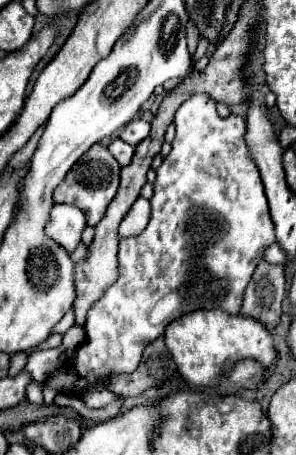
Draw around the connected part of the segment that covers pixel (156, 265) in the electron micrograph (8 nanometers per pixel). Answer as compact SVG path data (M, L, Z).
M198 93L178 107L174 123L176 137L172 141L172 151L156 169L154 197L150 199L150 223L138 237L120 241L118 279L106 289L96 305L88 309L84 325L86 341L76 349L76 361L70 365L76 381L68 381L68 377L52 381L52 385L62 393L76 391L76 395L84 395L90 389L102 387L114 373L134 371L144 347L160 337L168 323L180 315L196 309L222 309L230 315L238 315L252 271L260 263L264 251L274 243L274 223L268 213L262 179L244 139L244 117L230 115L222 119L216 113L216 101L212 101L210 95Z

